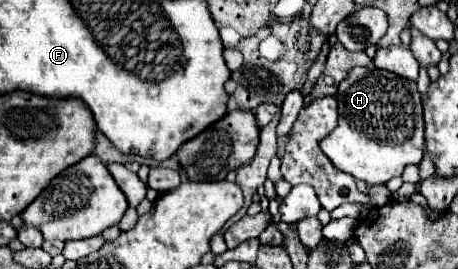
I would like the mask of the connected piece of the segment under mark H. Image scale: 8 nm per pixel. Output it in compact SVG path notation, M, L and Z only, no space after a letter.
M374 66L352 68L348 76L340 82L338 92L338 126L330 132L328 138L320 142L322 152L330 158L330 162L354 176L354 180L362 180L366 184L386 184L394 176L402 176L408 164L418 164L424 154L424 120L422 120L422 100L416 90L416 82L404 80L388 70L380 70Z

